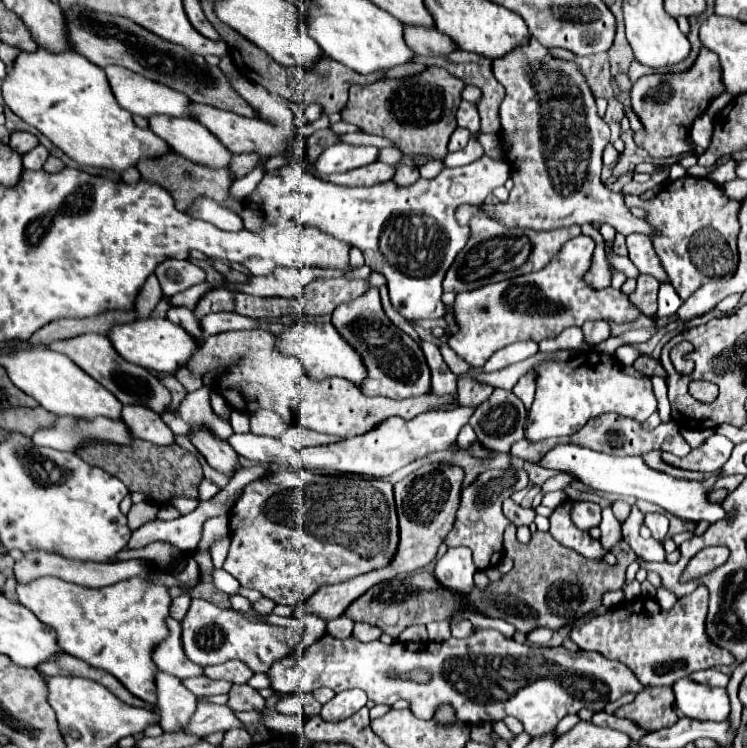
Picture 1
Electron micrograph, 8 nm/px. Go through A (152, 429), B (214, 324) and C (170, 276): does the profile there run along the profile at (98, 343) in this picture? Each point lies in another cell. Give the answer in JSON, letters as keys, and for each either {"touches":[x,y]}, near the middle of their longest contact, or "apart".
{"A":{"touches":[142,405]},"B":"apart","C":"apart"}

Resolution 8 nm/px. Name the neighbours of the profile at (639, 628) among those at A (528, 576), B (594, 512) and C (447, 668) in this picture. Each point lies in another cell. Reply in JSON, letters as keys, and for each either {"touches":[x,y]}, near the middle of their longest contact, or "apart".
{"A":{"touches":[588,614]},"B":"apart","C":{"touches":[616,661]}}

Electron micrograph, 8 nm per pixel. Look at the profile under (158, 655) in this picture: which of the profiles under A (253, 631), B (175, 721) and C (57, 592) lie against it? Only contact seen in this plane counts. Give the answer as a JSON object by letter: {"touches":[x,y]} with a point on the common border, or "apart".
{"A":{"touches":[184,650]},"B":{"touches":[171,674]},"C":{"touches":[158,643]}}

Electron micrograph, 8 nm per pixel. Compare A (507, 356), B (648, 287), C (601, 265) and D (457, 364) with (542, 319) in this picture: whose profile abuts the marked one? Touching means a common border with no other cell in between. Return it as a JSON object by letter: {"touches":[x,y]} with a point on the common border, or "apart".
{"A":{"touches":[506,346]},"B":{"touches":[634,304]},"C":{"touches":[587,273]},"D":{"touches":[459,356]}}

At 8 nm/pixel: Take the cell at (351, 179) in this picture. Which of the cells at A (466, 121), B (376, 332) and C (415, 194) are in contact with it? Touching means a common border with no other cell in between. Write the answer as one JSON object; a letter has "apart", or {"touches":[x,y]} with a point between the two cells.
{"A":"apart","B":"apart","C":{"touches":[355,185]}}

